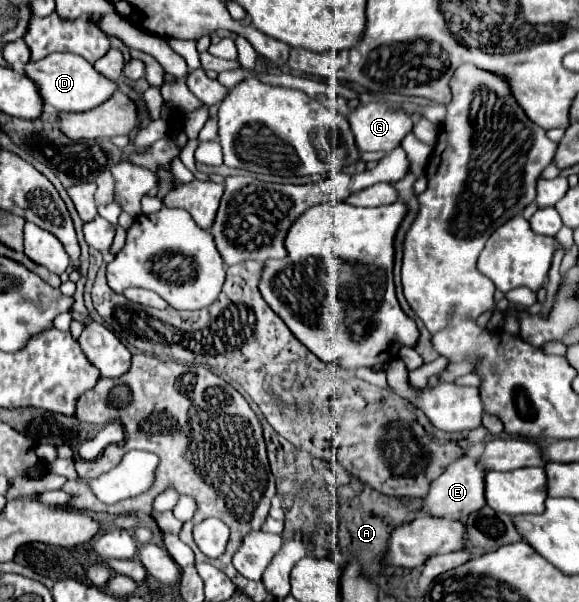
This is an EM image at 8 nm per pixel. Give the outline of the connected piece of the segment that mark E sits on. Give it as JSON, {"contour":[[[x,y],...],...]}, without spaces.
{"contour":[[[463,456],[457,458],[453,464],[449,464],[445,468],[445,472],[435,478],[429,486],[427,496],[423,498],[423,508],[429,516],[433,518],[453,518],[453,520],[463,520],[465,516],[469,516],[471,512],[479,510],[485,504],[485,490],[483,490],[483,482],[485,480],[485,472],[477,466],[475,458]]]}

